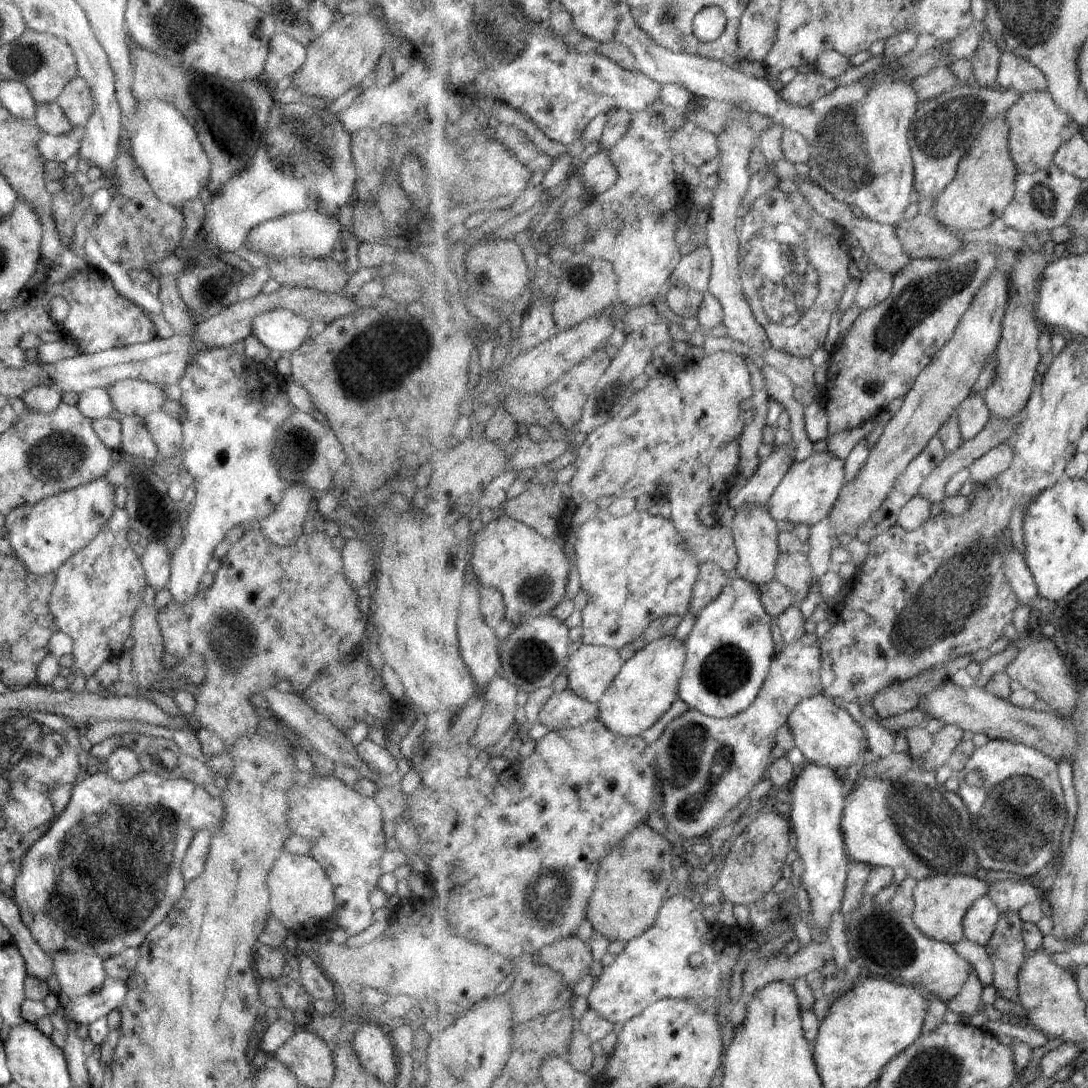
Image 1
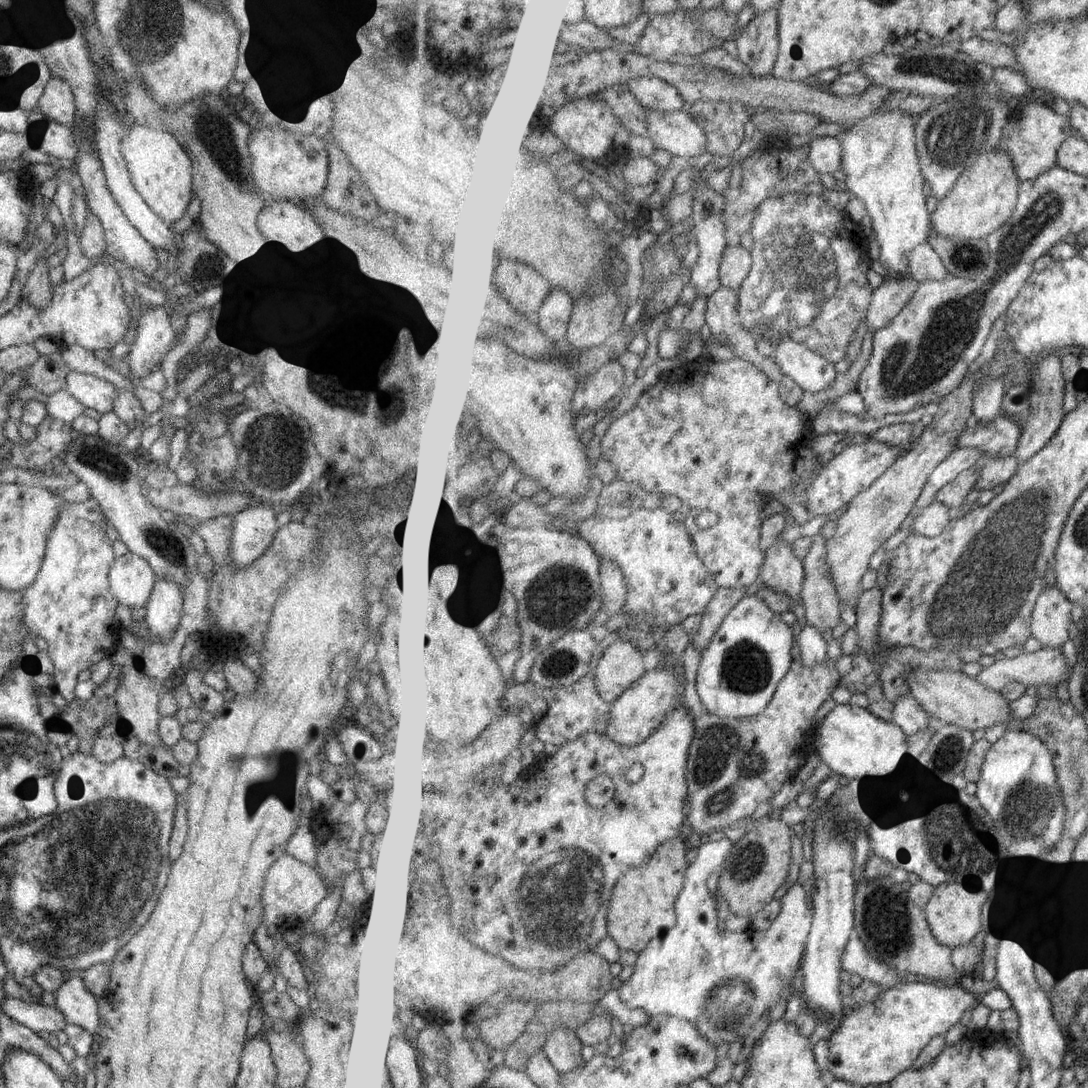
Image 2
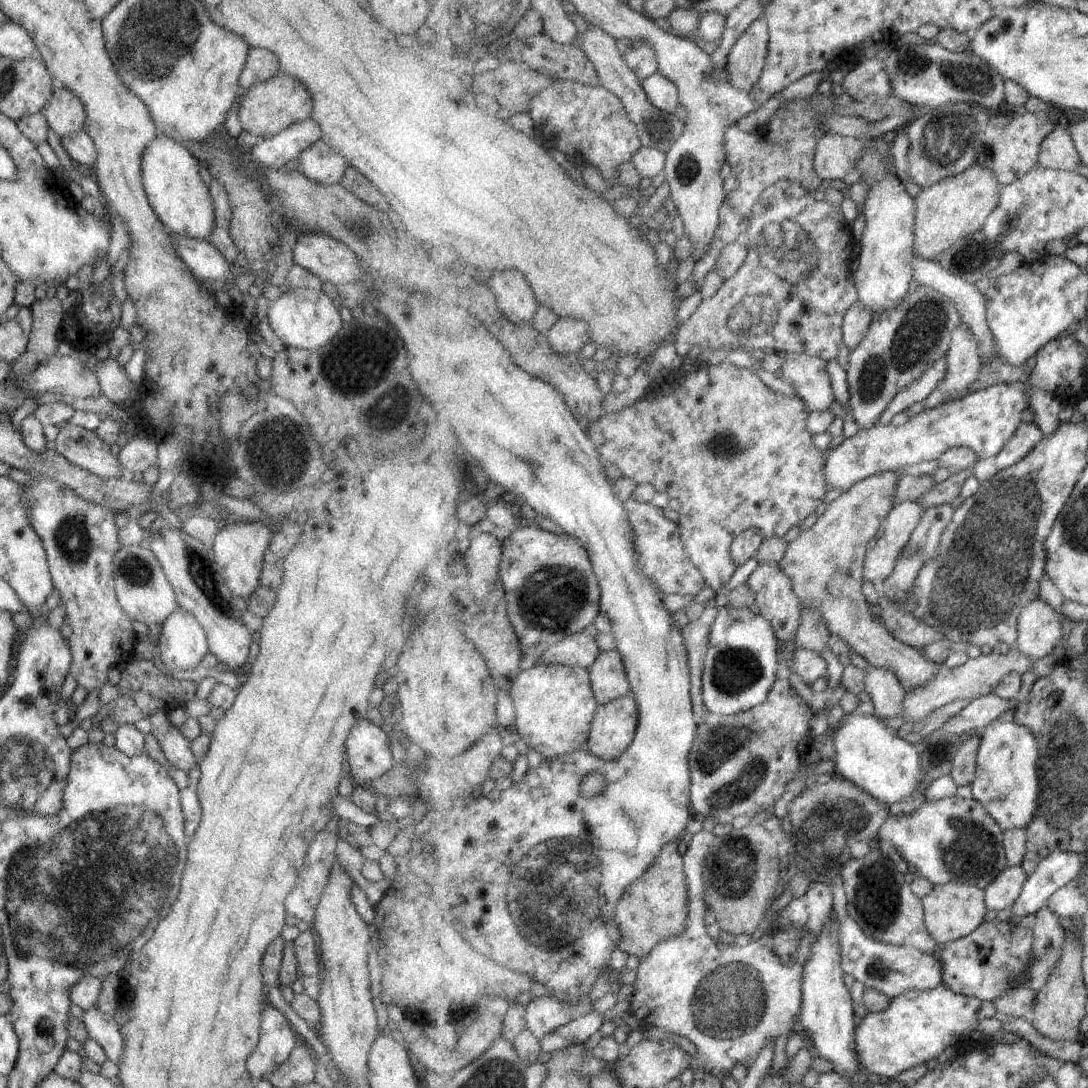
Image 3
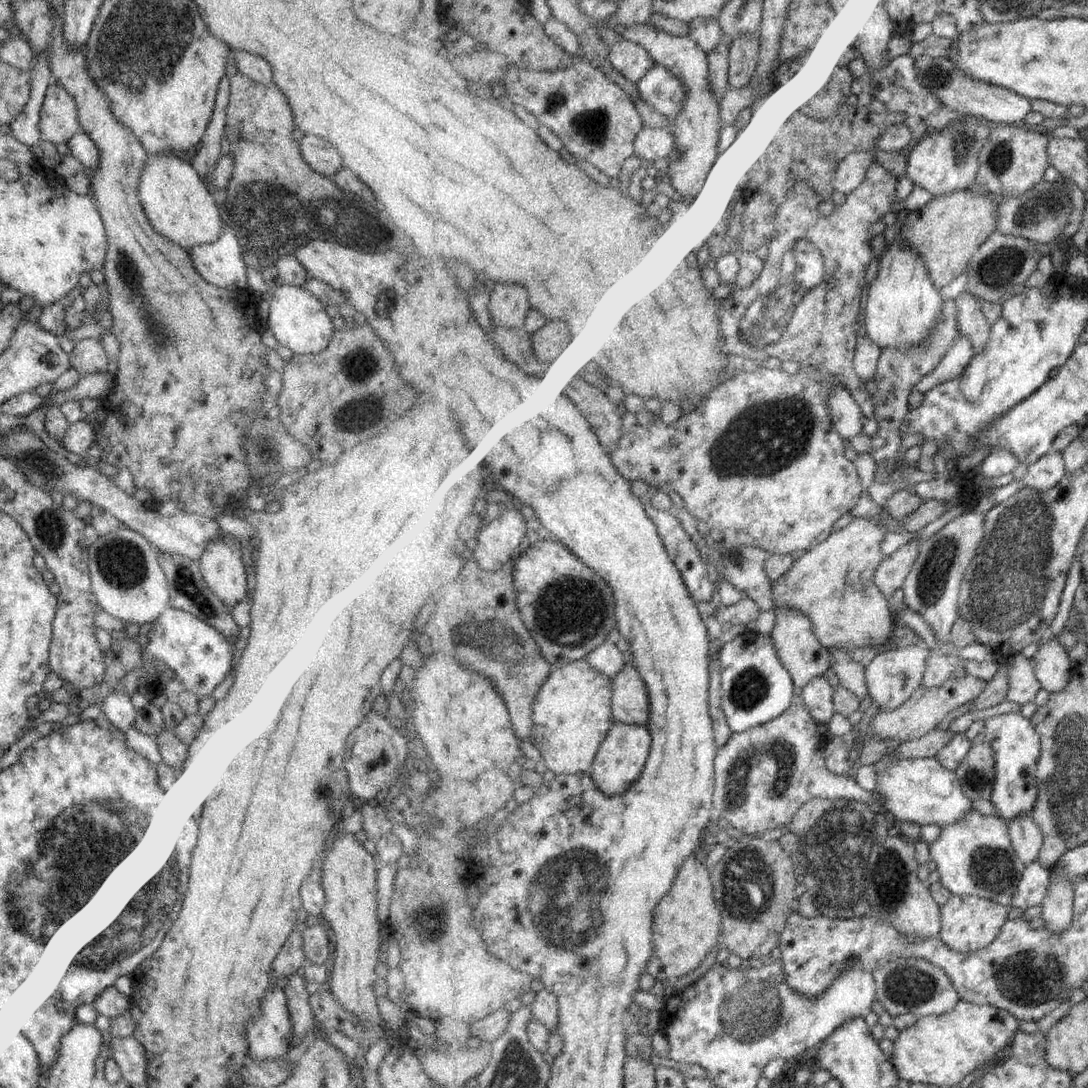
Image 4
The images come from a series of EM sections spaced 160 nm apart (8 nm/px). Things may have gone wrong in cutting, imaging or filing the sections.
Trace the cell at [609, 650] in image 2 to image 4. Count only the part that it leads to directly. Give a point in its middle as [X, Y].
[631, 701]

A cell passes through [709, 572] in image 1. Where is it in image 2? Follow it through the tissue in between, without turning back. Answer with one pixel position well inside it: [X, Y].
[726, 601]

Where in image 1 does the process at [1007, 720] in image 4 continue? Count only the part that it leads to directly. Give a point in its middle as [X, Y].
[1019, 816]

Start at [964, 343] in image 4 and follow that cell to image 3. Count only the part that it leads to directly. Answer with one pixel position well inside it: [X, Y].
[933, 377]

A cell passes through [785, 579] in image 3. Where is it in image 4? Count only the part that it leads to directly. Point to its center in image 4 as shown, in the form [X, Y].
[799, 648]

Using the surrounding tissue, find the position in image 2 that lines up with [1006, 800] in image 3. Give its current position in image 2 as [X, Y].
[1015, 802]

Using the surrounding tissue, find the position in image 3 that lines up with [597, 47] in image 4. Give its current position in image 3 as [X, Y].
[607, 55]

